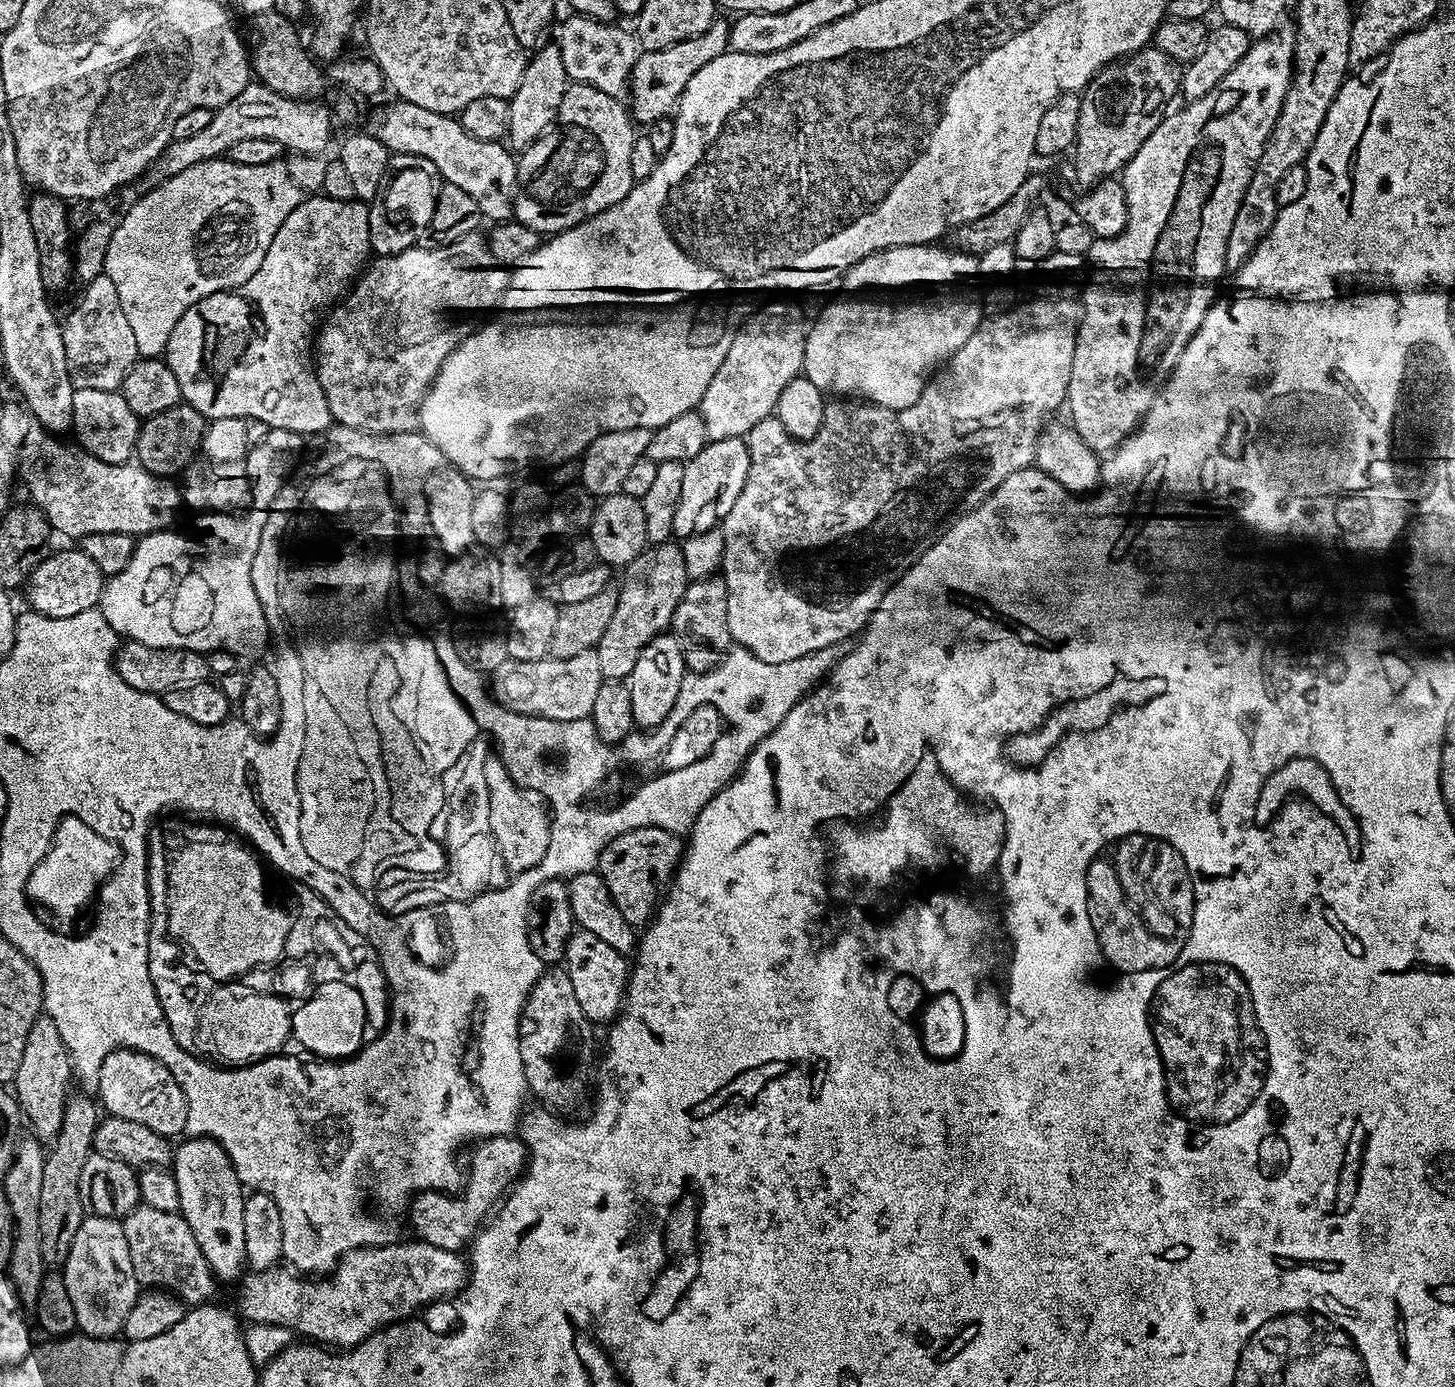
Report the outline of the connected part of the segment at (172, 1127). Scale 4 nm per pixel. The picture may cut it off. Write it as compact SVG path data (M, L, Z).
M121 1046L113 1048L102 1062L95 1091L103 1111L109 1116L142 1122L142 1126L150 1126L150 1130L169 1138L179 1137L184 1132L188 1121L188 1103L184 1092L168 1067L149 1053Z

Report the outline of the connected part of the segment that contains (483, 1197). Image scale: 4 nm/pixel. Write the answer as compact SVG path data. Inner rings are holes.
M488 1134L480 1142L481 1144L472 1152L468 1172L466 1168L466 1179L462 1184L464 1200L455 1200L457 1198L455 1195L435 1190L421 1190L415 1193L414 1203L411 1205L412 1224L416 1227L415 1235L425 1240L427 1244L442 1246L451 1252L460 1252L463 1244L465 1247L476 1235L502 1194L507 1193L510 1185L519 1180L525 1171L526 1149L523 1140L513 1138L511 1135ZM415 1200L416 1205L414 1205Z

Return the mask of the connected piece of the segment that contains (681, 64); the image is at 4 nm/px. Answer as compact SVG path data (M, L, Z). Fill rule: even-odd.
M717 18L700 36L678 42L674 46L666 46L653 52L641 51L634 62L630 81L630 115L637 125L649 126L664 117L675 113L680 95L686 90L686 82L706 66L706 62L714 62L722 53L729 51L729 21Z

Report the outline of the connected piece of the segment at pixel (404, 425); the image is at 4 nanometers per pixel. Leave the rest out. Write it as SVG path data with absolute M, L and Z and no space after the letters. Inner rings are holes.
M473 234L464 237L463 240L453 243L448 250L440 248L423 248L417 246L415 248L407 248L402 254L394 254L393 256L381 256L373 259L371 263L363 269L362 275L351 285L350 291L323 317L322 323L318 328L318 335L314 340L314 363L316 365L316 377L322 386L322 390L326 394L326 402L330 406L330 414L333 421L341 428L353 428L359 432L372 432L375 436L389 436L390 434L398 434L399 432L411 432L418 424L418 409L420 401L424 399L424 395L428 392L428 387L434 382L434 378L438 374L438 370L442 366L442 362L446 362L446 358L461 344L463 340L475 332L480 327L482 321L474 316L474 310L487 308L489 311L495 309L495 304L503 298L504 292L510 288L510 272L503 264L496 263L496 259L490 254L487 239L483 235ZM450 272L458 272L456 282L450 276Z

